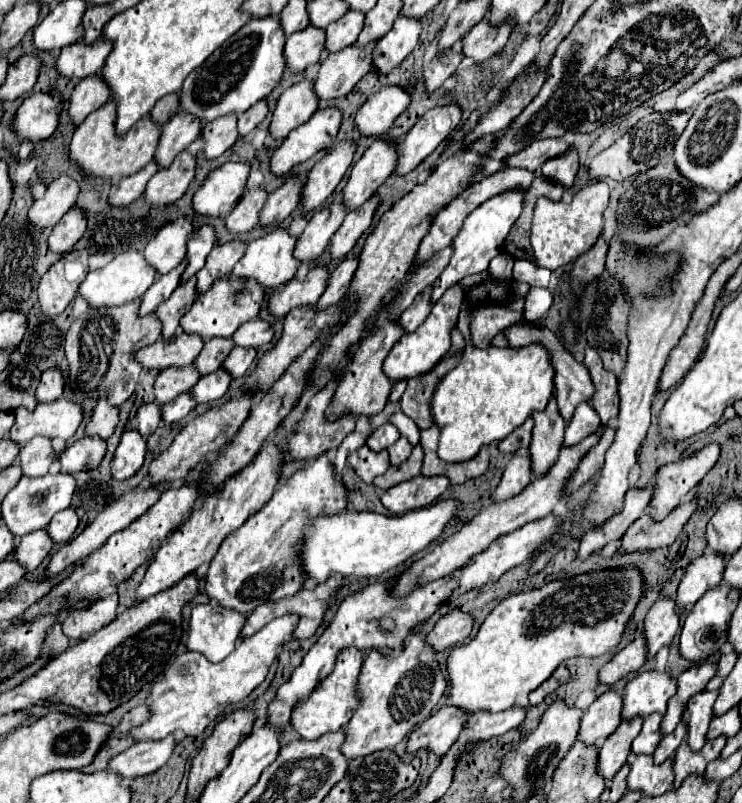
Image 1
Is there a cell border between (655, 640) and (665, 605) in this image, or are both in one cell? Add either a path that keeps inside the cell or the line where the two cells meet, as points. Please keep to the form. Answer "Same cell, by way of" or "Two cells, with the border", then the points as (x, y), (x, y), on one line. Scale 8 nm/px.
Same cell, by way of (654, 639), (657, 620)

